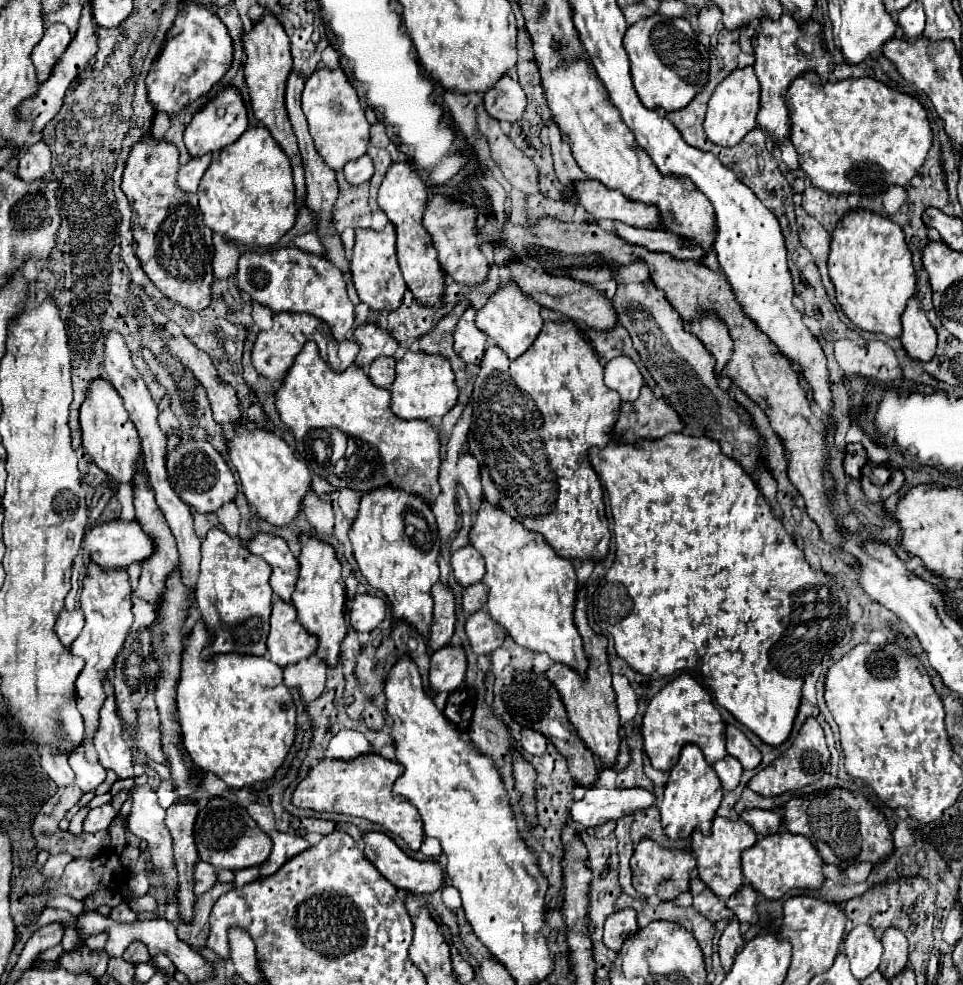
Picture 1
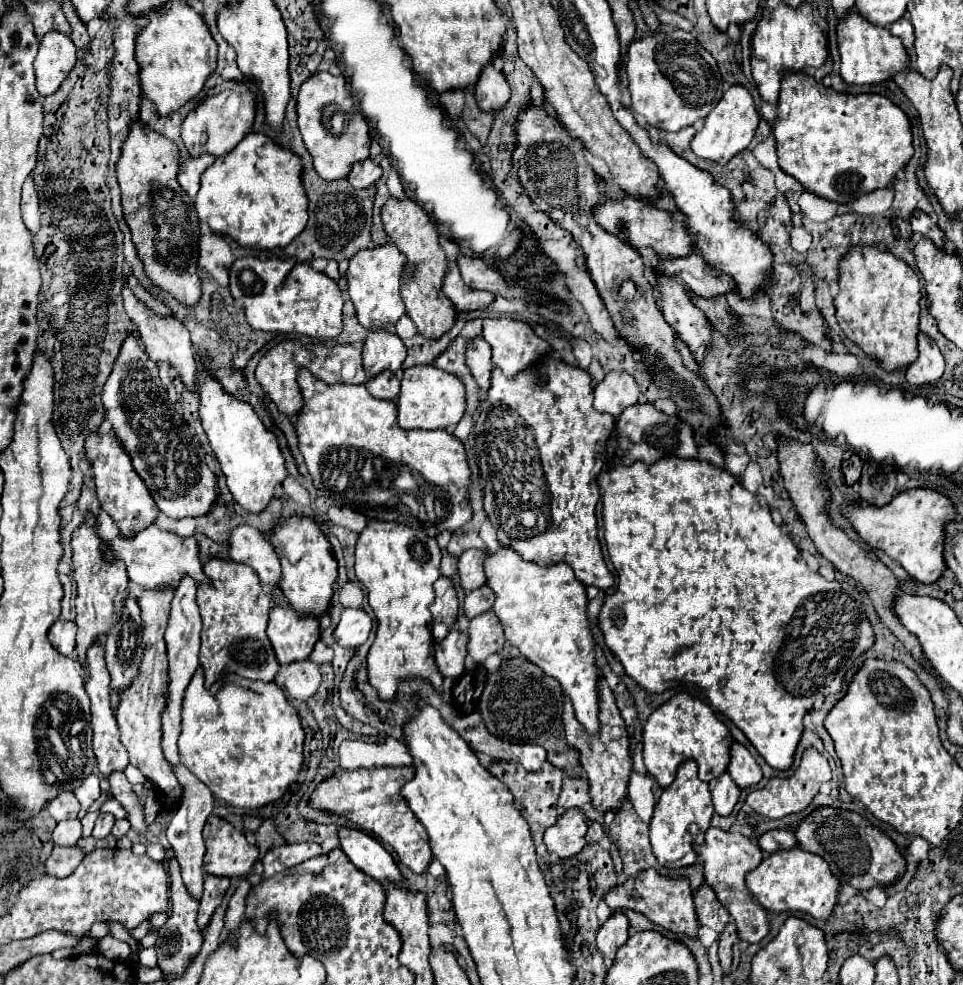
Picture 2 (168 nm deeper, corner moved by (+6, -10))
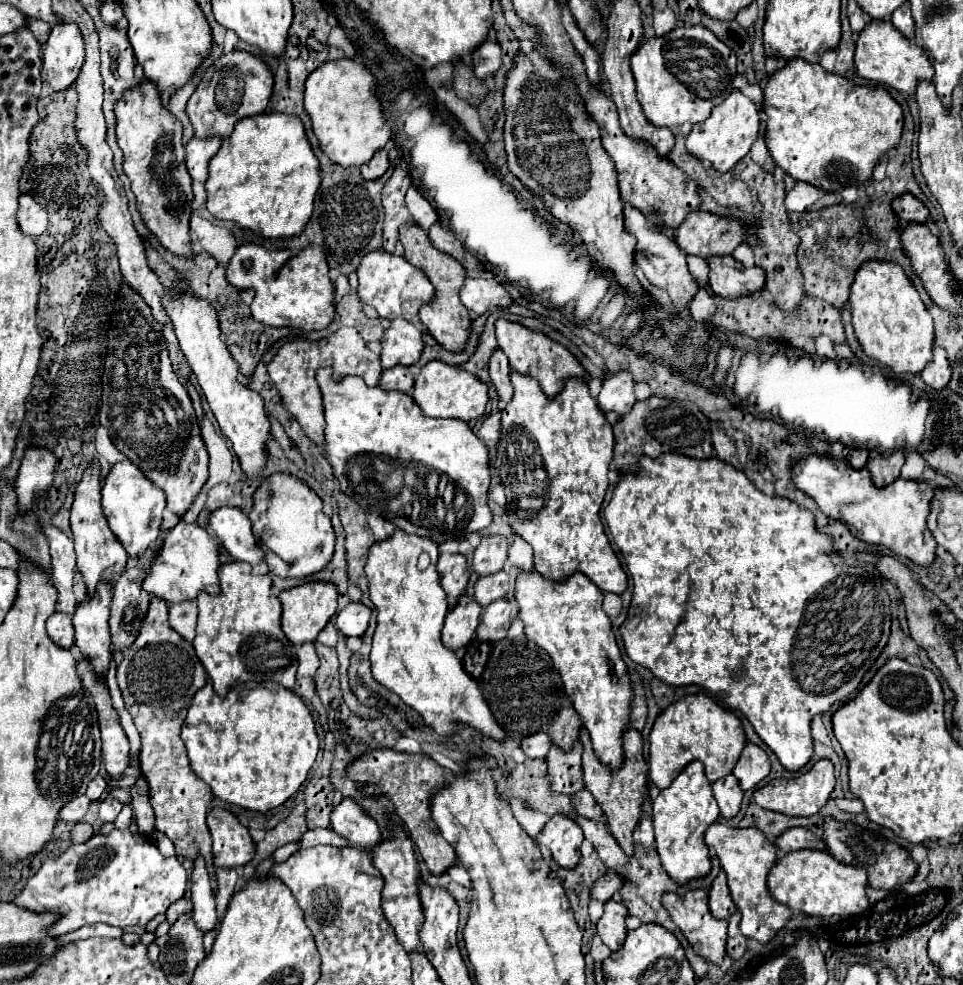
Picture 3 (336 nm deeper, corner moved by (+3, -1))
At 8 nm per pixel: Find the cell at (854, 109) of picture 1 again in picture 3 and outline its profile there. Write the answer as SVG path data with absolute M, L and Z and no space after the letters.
M790 59L784 69L774 71L766 79L762 111L766 113L766 147L774 163L796 181L806 181L826 193L862 185L870 179L876 161L898 145L904 123L902 107L884 87L854 85L846 77L828 73L818 63L804 59Z

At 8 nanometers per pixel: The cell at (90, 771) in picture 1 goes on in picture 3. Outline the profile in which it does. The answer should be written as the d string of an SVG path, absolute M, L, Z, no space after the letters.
M98 775L90 785L88 785L88 791L86 791L86 797L90 799L90 801L98 801L100 799L100 795L102 795L102 791L106 789L106 781Z

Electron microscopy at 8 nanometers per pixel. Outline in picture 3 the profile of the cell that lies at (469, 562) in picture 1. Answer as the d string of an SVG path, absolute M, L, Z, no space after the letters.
M492 535L492 537L484 537L482 543L478 545L478 549L474 551L474 559L472 559L472 569L478 575L490 575L496 571L502 571L504 563L506 563L506 537L502 535Z

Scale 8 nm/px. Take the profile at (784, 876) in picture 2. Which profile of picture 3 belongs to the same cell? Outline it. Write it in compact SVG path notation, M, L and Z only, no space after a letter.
M800 849L784 855L772 867L768 875L768 887L778 903L790 907L792 911L800 911L812 917L822 917L822 919L830 919L834 915L850 917L850 915L864 915L870 909L866 895L868 887L866 871L860 867L838 863L826 851Z

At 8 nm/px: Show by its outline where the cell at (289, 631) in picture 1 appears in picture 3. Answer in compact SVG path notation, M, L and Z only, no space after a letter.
M314 581L314 583L304 583L296 585L292 589L282 591L278 597L282 601L282 631L292 643L306 643L306 641L316 641L318 633L326 627L330 617L336 613L338 607L338 589L332 583L324 581Z

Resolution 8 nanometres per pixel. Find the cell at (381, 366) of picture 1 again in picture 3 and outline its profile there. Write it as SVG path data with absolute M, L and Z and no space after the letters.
M396 365L392 369L386 369L382 373L382 379L380 379L380 387L384 391L402 391L402 393L410 393L412 387L414 387L414 375L410 373L408 367L402 367L402 365Z

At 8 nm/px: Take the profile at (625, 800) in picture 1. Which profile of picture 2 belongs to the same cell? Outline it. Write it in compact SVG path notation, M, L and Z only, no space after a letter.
M569 808L559 816L557 824L545 830L545 846L551 854L559 858L569 858L581 852L585 846L585 834L589 830L589 820L581 808Z

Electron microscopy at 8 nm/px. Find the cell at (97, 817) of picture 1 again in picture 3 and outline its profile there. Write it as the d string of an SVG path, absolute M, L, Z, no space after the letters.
M106 797L100 803L100 819L104 823L112 823L118 817L120 811L122 811L122 803L118 799L114 799L114 797Z

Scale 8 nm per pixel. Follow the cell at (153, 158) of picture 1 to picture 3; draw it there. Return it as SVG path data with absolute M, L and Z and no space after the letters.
M142 81L128 89L114 107L118 125L116 137L124 151L124 171L132 181L140 215L156 239L172 253L190 257L190 213L192 213L192 179L184 167L182 123L162 105L160 93L152 81Z

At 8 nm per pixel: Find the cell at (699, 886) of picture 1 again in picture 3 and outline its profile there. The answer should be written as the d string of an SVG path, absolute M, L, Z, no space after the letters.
M720 871L720 875L712 883L710 911L716 919L728 919L736 911L736 905L730 897L730 891L728 891L728 885L726 885L726 873L724 871Z

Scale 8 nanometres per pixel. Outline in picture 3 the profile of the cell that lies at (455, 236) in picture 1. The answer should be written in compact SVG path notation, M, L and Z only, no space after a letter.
M466 279L460 291L462 305L474 315L480 317L492 307L510 307L510 293L504 289L500 281L484 281L484 279Z

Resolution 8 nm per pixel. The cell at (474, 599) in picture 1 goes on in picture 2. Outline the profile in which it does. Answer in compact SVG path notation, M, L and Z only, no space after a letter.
M481 586L473 592L469 592L465 596L465 602L463 602L463 610L465 610L465 616L467 618L475 618L487 610L491 610L493 606L493 592L487 588L487 586Z

